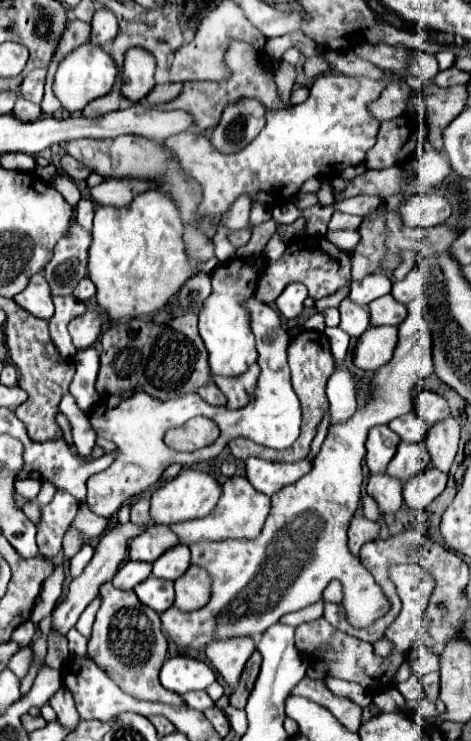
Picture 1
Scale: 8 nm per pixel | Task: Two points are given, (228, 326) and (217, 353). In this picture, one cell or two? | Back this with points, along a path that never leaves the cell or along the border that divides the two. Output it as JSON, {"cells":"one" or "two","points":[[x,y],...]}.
{"cells":"one","points":[[215,339]]}

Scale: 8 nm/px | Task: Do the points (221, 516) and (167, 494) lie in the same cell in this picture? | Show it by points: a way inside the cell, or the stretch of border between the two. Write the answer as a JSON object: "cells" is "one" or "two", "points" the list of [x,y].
{"cells":"two","points":[[170,526],[182,521],[207,517],[218,504],[222,487]]}

